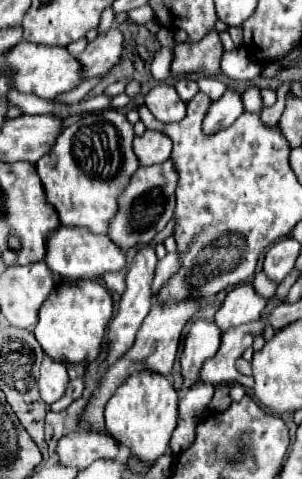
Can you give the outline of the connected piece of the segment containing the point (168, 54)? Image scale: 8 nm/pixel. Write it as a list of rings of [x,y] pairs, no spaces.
[[[162,48],[152,62],[152,76],[156,82],[164,82],[170,76],[170,62],[172,62],[172,48]]]

